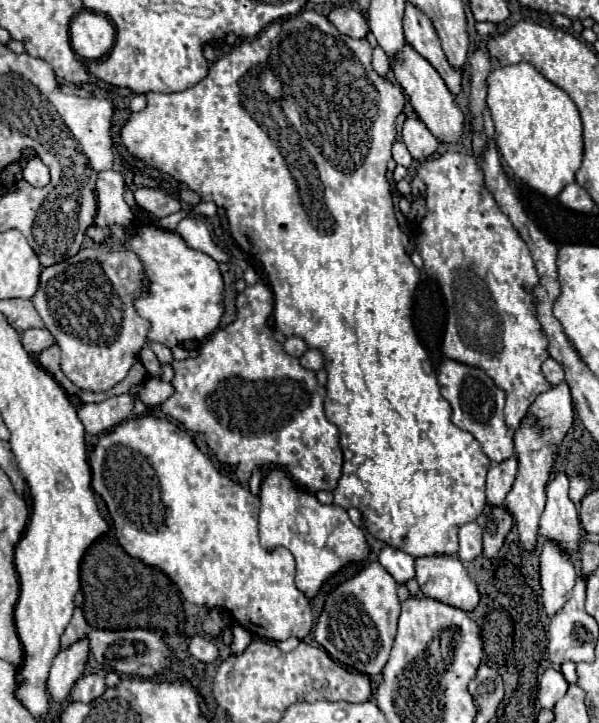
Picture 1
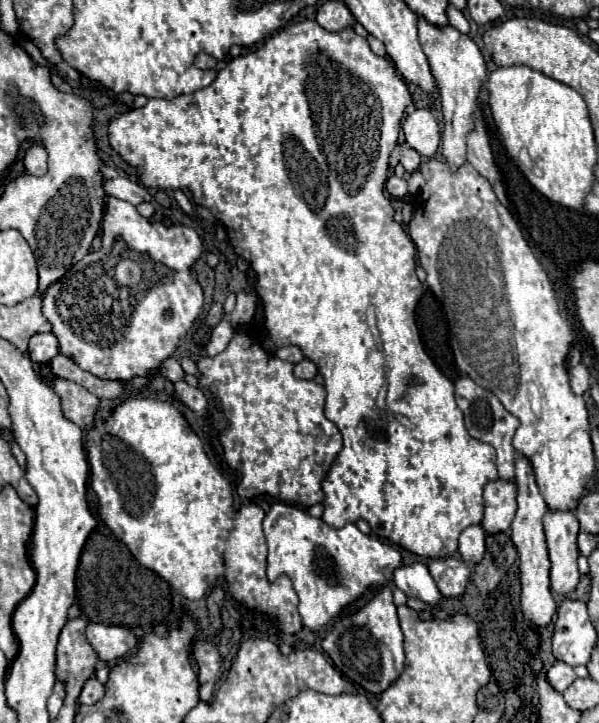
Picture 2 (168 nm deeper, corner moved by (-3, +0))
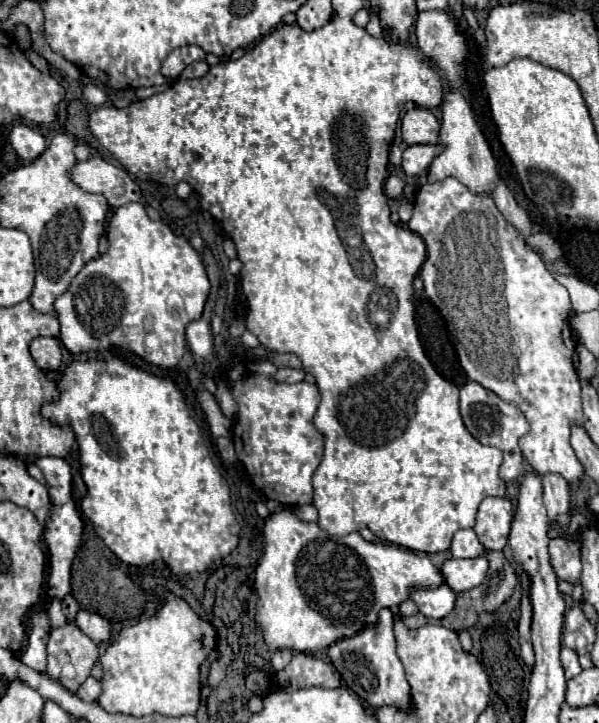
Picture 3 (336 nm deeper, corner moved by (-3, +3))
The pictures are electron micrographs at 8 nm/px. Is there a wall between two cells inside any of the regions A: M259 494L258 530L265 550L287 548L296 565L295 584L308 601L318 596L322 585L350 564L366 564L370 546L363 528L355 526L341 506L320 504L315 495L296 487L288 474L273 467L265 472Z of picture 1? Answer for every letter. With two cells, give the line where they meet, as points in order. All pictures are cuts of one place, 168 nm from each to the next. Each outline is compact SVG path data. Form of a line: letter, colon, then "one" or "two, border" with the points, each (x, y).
A: one

